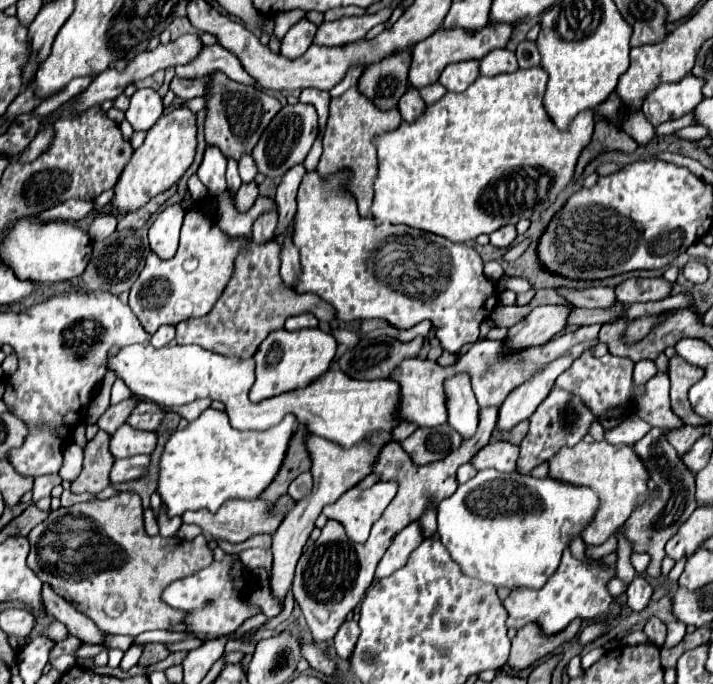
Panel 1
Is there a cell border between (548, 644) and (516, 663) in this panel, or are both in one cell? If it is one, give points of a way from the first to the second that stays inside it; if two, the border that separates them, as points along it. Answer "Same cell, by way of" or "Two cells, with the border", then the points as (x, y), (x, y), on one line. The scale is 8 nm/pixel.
Same cell, by way of (532, 650)

